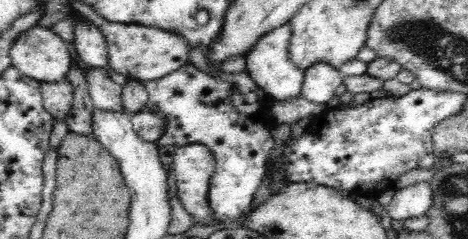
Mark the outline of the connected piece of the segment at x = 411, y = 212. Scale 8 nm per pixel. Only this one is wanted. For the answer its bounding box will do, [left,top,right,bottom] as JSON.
[387,181,433,220]

